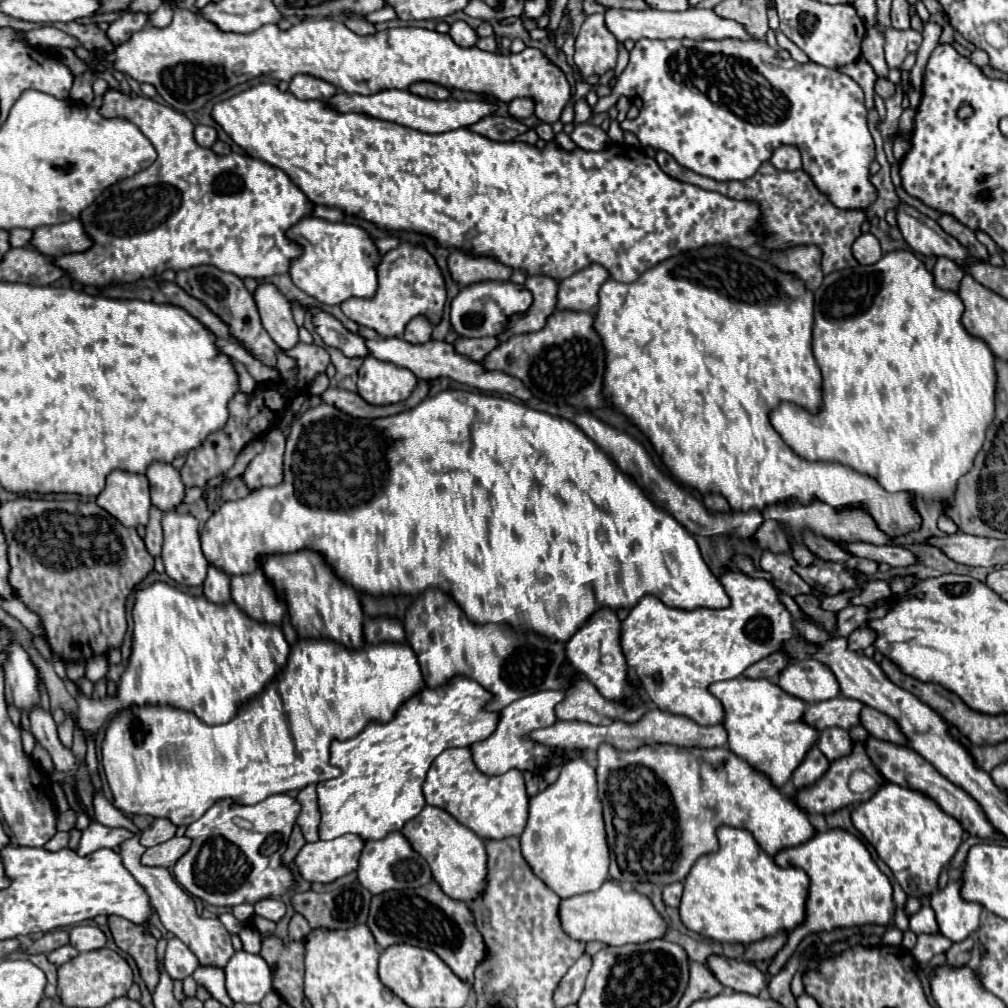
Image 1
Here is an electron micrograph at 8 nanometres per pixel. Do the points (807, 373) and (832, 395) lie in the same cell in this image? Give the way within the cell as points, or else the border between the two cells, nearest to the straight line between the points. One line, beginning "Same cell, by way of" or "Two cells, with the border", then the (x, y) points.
Two cells, with the border (814, 319), (812, 351), (822, 371), (821, 411), (818, 414), (813, 414), (796, 404), (783, 402), (771, 414)

